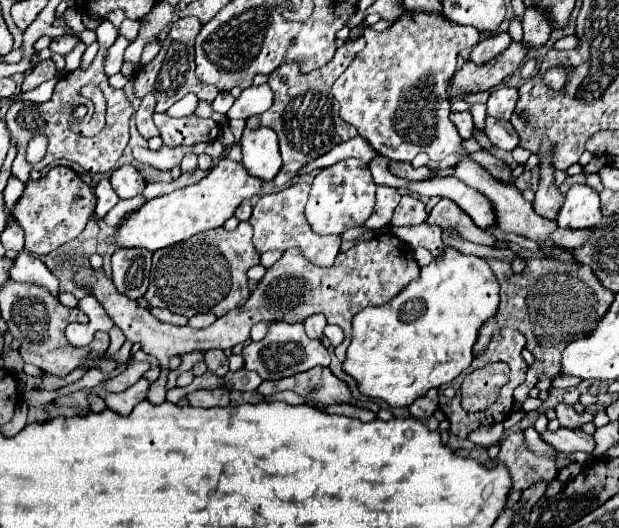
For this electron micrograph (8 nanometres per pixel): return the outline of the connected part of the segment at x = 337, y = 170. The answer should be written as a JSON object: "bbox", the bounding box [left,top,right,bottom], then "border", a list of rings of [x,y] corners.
{"bbox":[306,159,376,235],"border":[[[344,159],[334,163],[332,167],[322,169],[314,177],[306,205],[306,219],[318,235],[342,235],[346,229],[362,227],[368,221],[370,213],[374,211],[374,201],[376,185],[372,181],[368,165],[360,159]]]}

